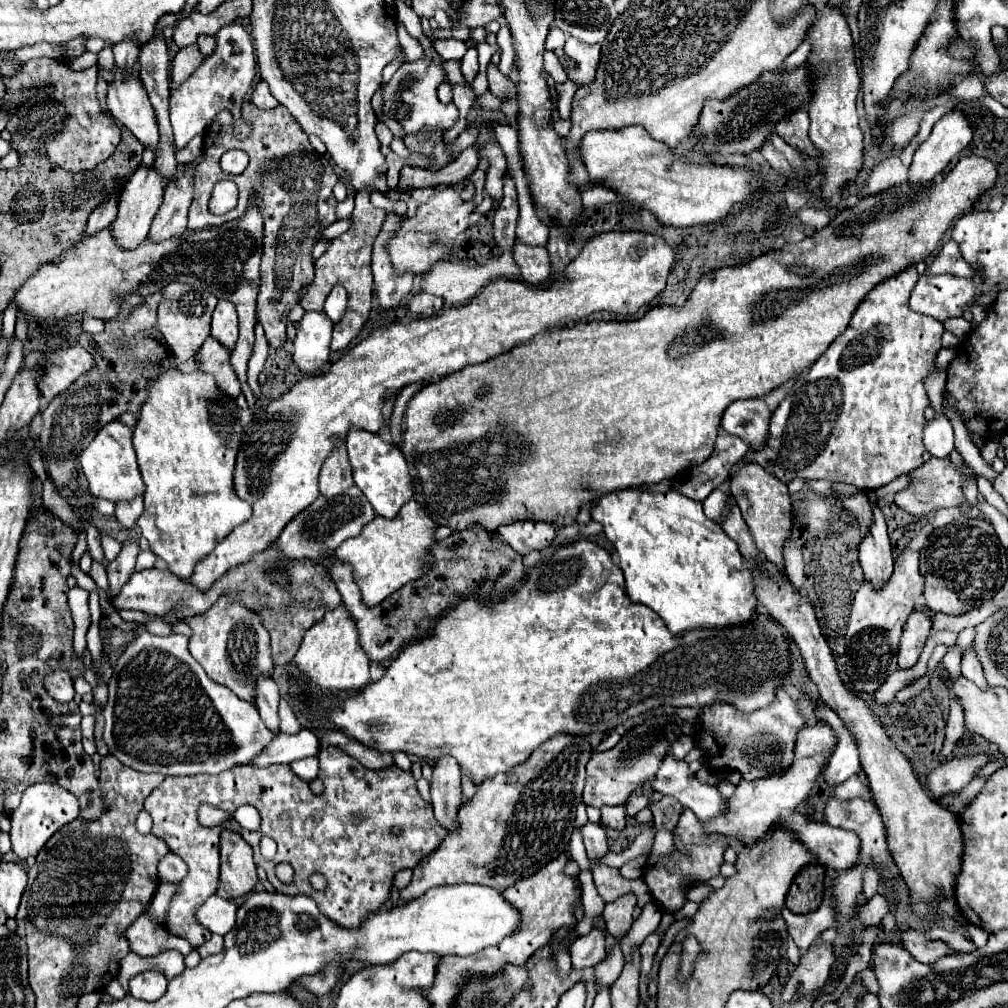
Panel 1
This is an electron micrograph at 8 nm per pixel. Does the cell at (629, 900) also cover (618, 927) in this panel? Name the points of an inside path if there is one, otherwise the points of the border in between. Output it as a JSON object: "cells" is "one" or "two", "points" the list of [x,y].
{"cells":"one","points":[[621,913]]}

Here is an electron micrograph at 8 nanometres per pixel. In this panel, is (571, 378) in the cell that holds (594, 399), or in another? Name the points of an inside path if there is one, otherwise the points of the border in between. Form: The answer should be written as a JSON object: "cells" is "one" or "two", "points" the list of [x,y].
{"cells":"one","points":[[585,387]]}

